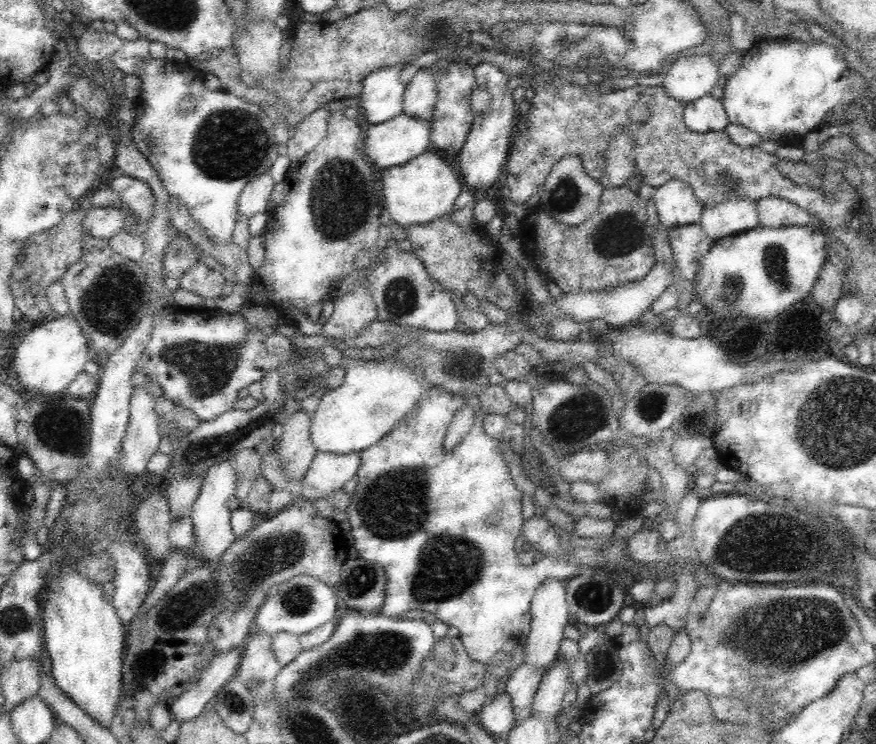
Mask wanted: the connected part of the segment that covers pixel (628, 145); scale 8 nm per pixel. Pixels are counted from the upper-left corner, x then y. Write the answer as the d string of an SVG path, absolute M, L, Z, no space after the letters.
M620 132L609 142L605 153L605 168L598 180L603 188L624 186L630 176L638 174L634 160L634 139L629 132Z

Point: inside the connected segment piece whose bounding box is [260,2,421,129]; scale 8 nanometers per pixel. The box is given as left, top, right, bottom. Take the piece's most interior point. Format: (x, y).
(328, 61)

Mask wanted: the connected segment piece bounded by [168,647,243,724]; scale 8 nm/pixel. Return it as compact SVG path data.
M243 647L215 656L201 670L201 674L190 690L183 692L170 703L169 711L172 720L179 724L196 718L204 706L212 701L216 693L230 679L237 676L237 668L243 656Z

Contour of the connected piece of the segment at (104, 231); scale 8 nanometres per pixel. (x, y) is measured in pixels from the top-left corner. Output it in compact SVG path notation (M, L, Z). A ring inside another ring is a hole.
M90 206L82 220L82 227L85 234L94 238L110 239L118 230L124 229L125 216L125 208Z

